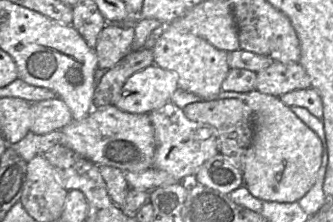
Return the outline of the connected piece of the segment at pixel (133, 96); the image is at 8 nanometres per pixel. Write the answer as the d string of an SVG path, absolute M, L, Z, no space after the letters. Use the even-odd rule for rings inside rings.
M155 64L130 76L114 104L124 112L149 114L170 101L178 89L178 76Z

